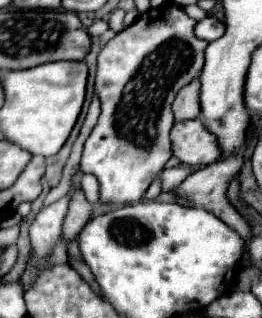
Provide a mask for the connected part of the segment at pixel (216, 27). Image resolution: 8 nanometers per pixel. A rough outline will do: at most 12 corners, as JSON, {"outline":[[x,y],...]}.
{"outline":[[208,16],[196,24],[198,38],[214,42],[226,30],[224,22]]}

